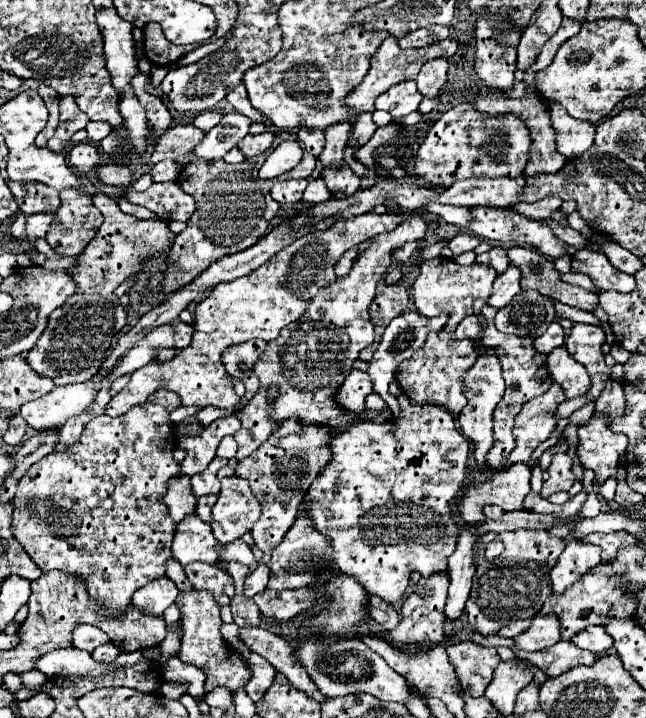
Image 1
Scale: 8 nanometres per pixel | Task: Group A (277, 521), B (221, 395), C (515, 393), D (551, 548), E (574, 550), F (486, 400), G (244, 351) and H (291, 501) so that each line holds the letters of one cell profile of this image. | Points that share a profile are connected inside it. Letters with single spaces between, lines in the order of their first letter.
A H
B
C
D
E
F
G

